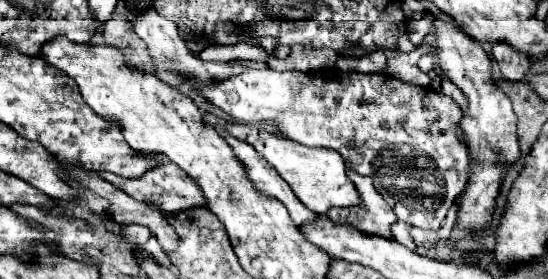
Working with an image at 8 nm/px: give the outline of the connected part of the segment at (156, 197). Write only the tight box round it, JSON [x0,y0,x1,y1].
[100,163,206,213]

